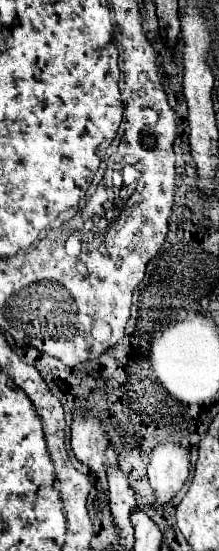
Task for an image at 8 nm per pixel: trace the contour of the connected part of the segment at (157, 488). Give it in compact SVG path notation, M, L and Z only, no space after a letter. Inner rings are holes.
M161 442L153 454L147 468L149 486L155 494L155 504L169 504L177 492L183 488L189 476L189 450L171 442Z

